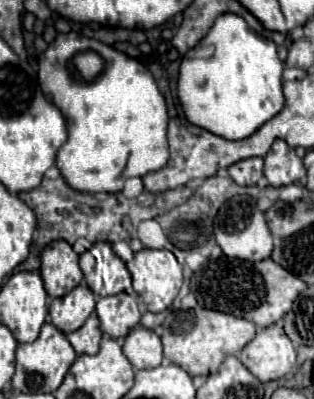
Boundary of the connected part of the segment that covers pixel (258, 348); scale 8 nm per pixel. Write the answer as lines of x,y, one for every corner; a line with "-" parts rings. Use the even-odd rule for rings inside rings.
283,325
259,329
257,335
243,347
241,363
261,381
273,381
287,375
295,365
295,347
285,337

